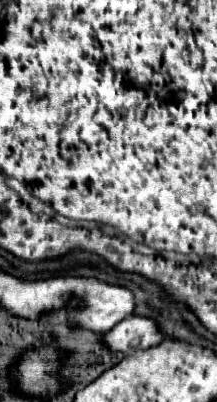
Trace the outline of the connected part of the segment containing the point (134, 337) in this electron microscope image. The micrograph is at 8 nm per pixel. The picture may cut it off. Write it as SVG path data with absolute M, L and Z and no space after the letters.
M130 315L124 321L120 321L116 327L112 327L104 341L112 351L120 353L132 353L132 349L148 349L152 345L158 345L164 341L166 333L158 325L156 319Z

